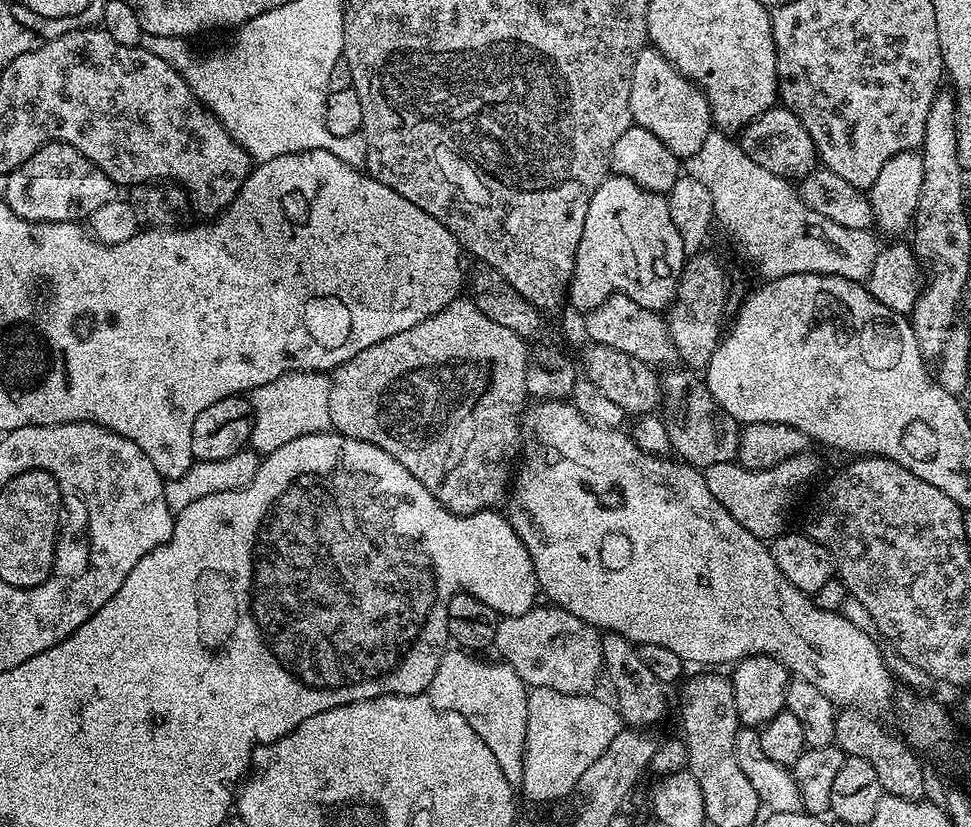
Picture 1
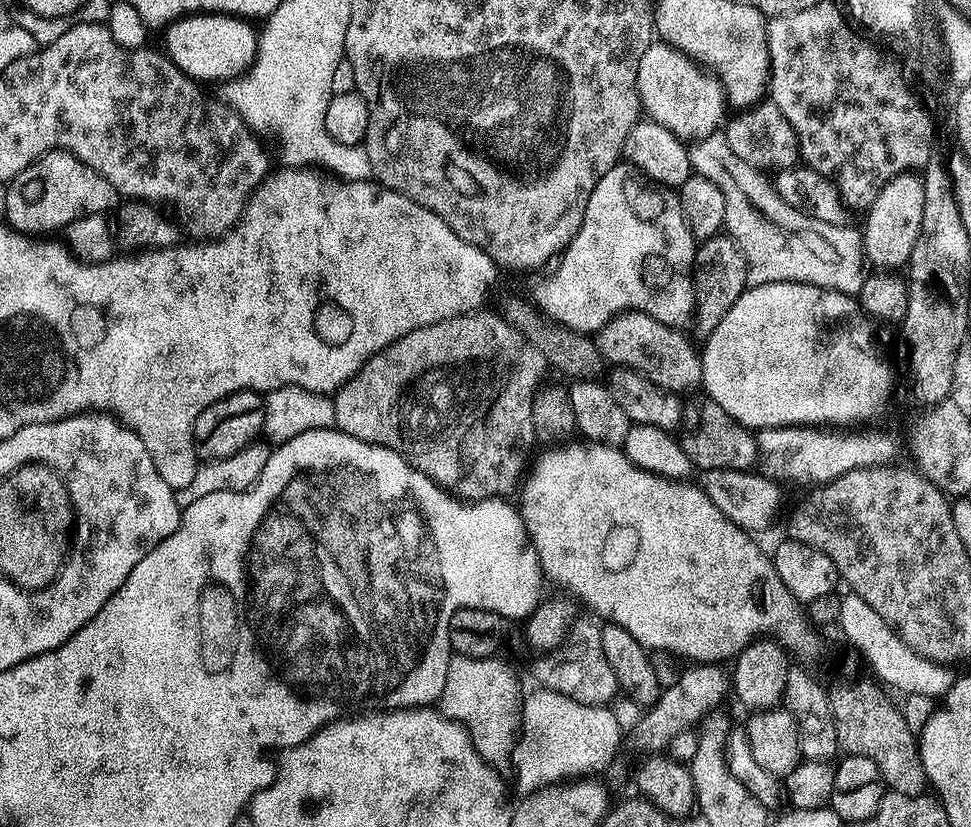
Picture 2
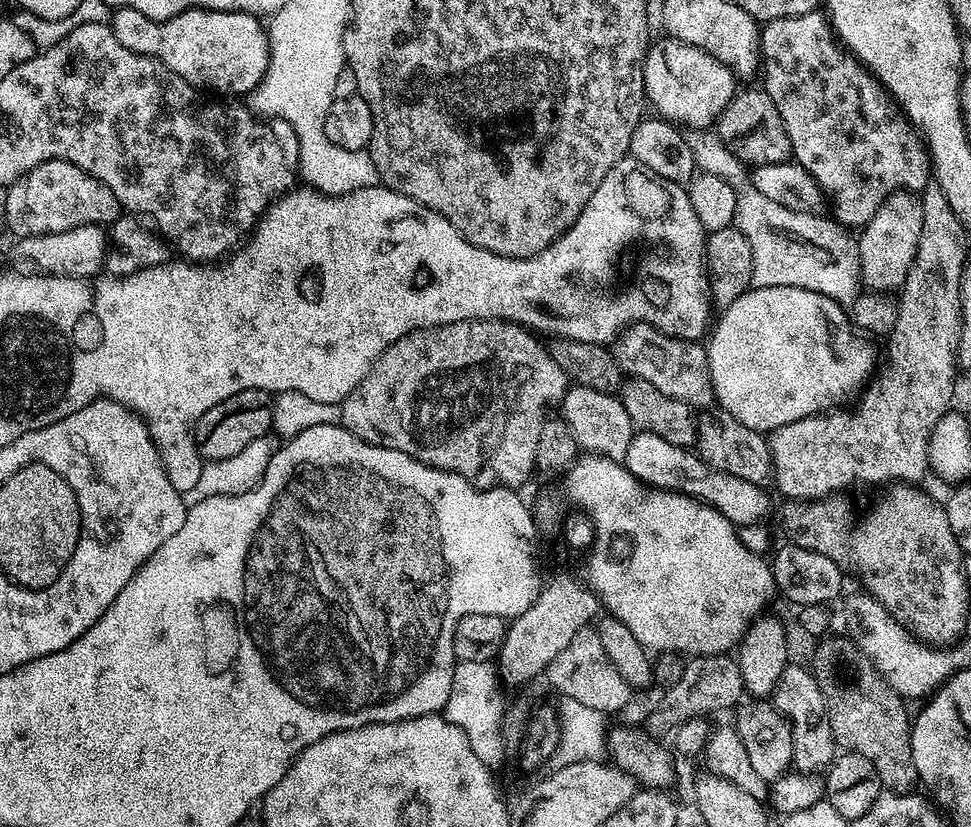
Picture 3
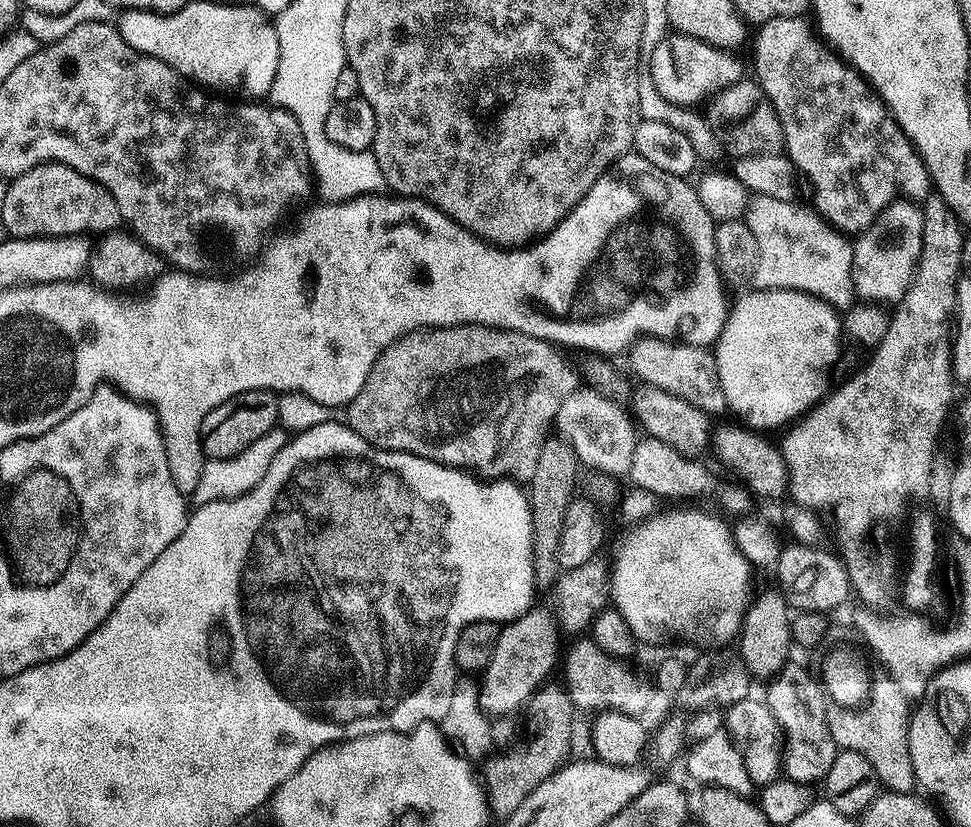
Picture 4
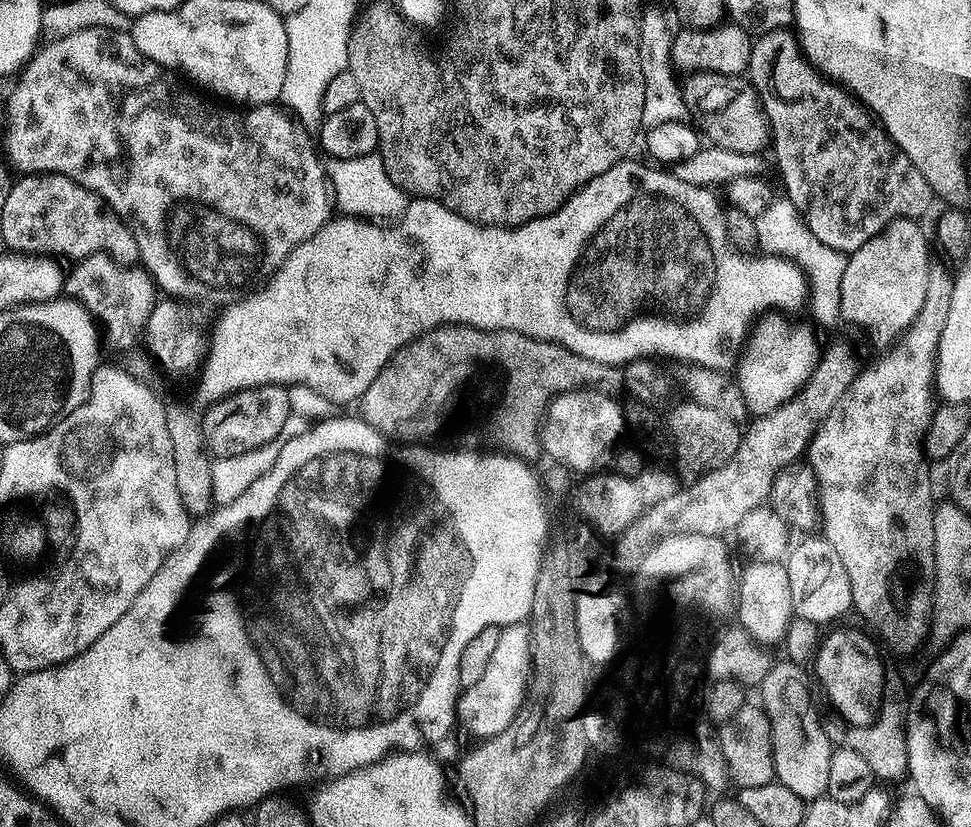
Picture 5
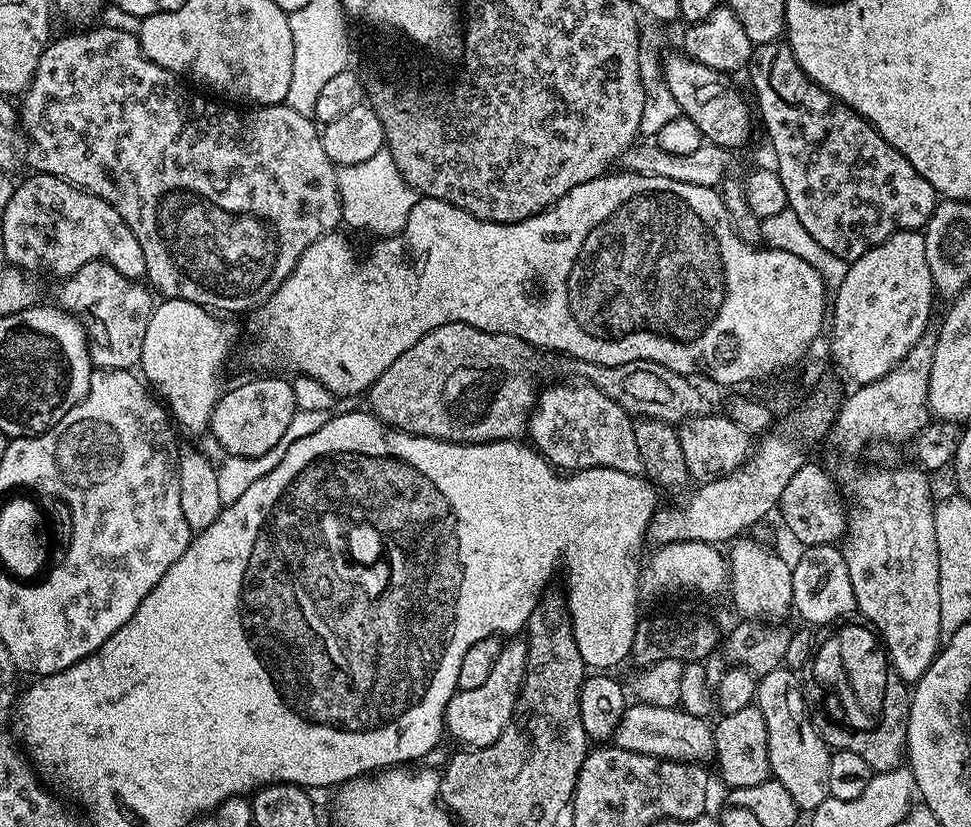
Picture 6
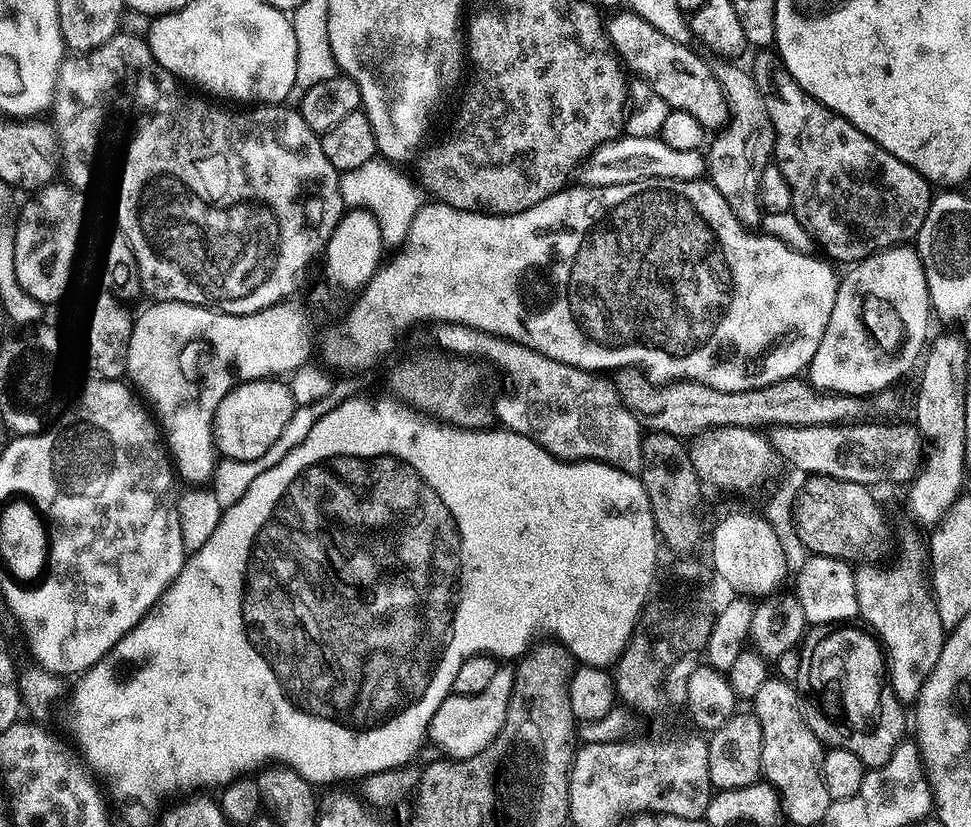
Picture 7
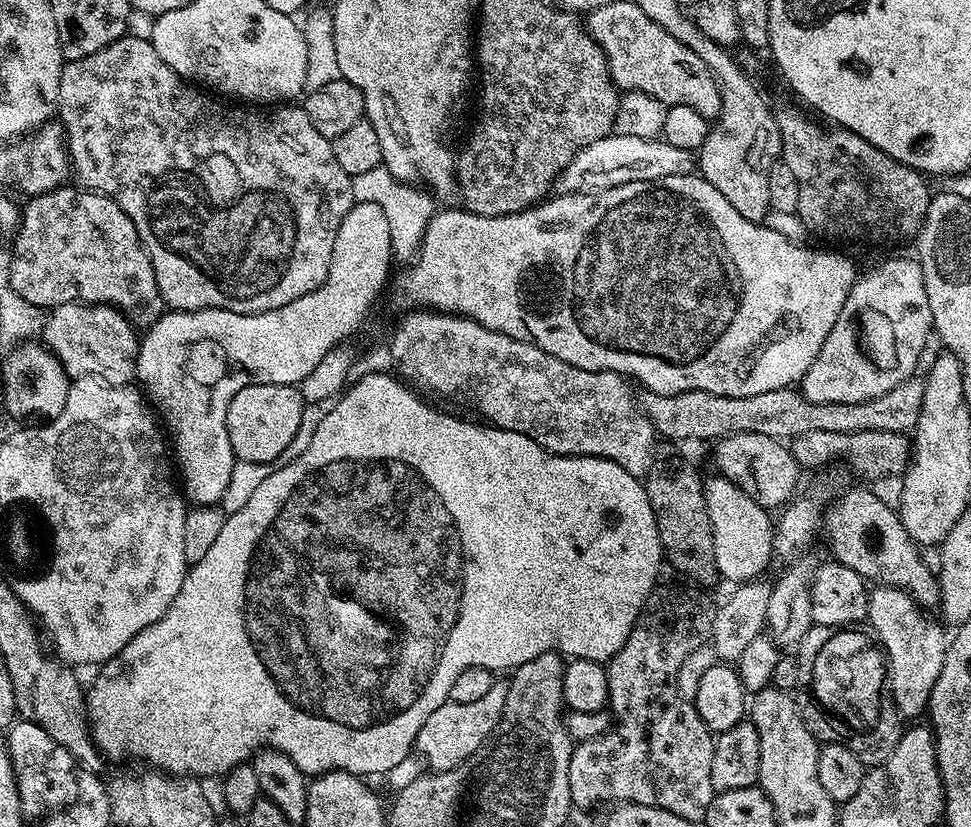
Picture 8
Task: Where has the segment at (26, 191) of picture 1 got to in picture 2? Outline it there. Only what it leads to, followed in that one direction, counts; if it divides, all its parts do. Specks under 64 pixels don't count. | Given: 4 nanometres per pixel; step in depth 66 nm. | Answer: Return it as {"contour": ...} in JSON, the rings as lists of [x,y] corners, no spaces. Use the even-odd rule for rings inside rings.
{"contour":[[[63,150],[48,152],[7,185],[5,208],[7,224],[25,234],[56,234],[78,218],[90,214],[108,214],[117,207],[118,193],[98,170],[86,166],[74,154]]]}

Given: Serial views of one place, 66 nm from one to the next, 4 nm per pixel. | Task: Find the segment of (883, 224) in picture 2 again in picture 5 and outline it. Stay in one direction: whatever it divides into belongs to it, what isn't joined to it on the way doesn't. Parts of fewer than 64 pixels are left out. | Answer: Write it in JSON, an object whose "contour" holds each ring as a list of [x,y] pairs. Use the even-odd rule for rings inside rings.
{"contour":[[[901,218],[891,220],[884,229],[870,242],[858,246],[848,257],[848,265],[842,274],[842,302],[840,303],[840,315],[845,321],[857,324],[860,328],[872,332],[876,340],[888,340],[892,342],[899,337],[901,332],[912,324],[918,316],[918,310],[922,308],[922,302],[926,300],[926,282],[928,281],[928,236],[920,229],[921,221],[916,218]]]}

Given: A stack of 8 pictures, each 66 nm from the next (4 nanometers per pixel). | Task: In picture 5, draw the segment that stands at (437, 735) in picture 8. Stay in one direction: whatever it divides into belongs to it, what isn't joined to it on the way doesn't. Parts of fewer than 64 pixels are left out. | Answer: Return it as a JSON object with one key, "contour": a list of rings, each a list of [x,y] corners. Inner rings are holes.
{"contour":[[[523,621],[503,625],[485,673],[457,699],[457,719],[461,725],[464,724],[479,739],[488,739],[501,733],[524,703],[533,674],[532,664],[532,638],[527,625]]]}

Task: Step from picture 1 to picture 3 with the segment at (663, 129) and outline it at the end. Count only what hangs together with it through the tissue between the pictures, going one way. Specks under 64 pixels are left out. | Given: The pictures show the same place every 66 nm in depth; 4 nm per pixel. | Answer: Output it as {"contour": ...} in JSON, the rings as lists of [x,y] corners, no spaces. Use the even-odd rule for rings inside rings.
{"contour":[[[663,38],[651,45],[644,55],[644,94],[649,105],[657,108],[663,119],[688,130],[708,130],[719,121],[724,109],[737,95],[737,79],[724,64],[720,64],[710,54],[706,54],[701,48],[695,48],[689,44],[683,44],[681,40]]]}

